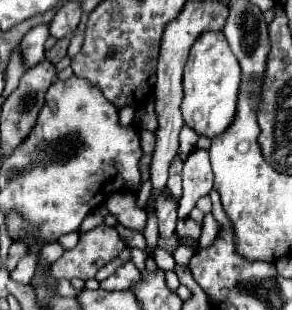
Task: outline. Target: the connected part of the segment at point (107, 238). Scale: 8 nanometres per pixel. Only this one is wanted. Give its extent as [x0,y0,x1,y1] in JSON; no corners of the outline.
[52,225,126,279]

